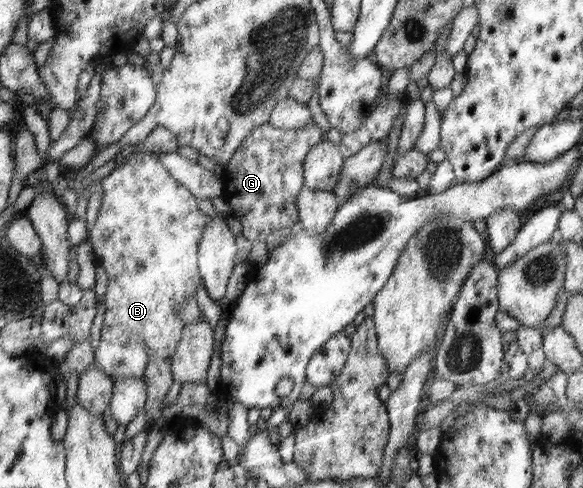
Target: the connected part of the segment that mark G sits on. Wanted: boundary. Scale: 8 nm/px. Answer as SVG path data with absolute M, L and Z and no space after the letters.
M311 121L309 126L303 129L293 129L285 131L283 129L274 128L271 125L264 124L256 127L239 146L237 153L233 155L229 163L224 165L225 173L223 173L222 183L225 186L224 194L221 195L231 206L232 217L239 219L239 223L243 226L243 237L249 241L265 240L268 235L281 231L286 227L293 227L299 221L297 198L304 186L304 161L307 154L319 142L324 141L321 130Z

